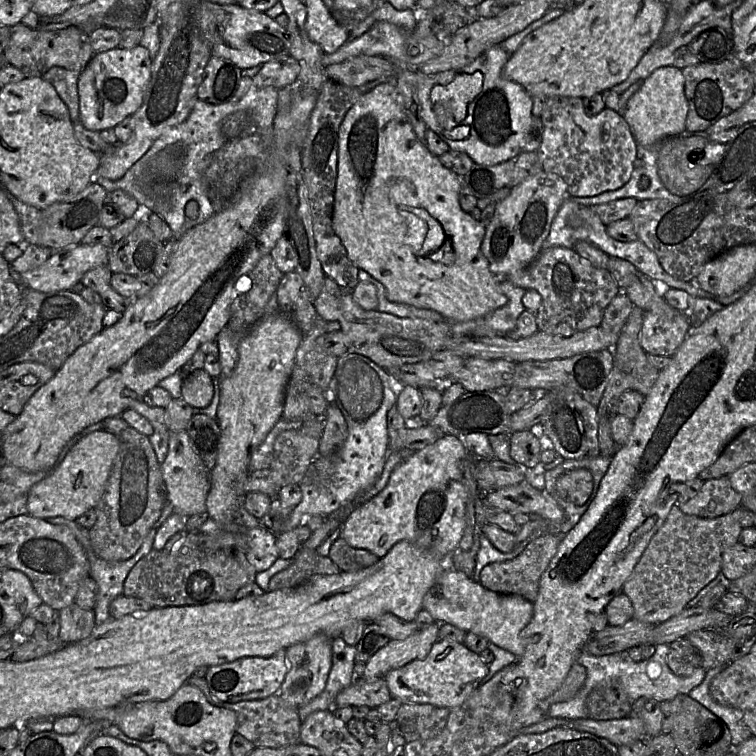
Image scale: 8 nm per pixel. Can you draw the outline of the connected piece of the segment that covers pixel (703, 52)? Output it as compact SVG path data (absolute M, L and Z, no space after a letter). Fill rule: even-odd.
M721 27L702 31L687 47L701 62L719 63L734 57L732 35Z

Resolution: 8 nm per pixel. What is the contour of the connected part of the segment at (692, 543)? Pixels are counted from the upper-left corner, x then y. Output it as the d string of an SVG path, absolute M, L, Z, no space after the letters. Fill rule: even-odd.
M678 504L671 508L621 591L632 602L635 619L653 625L669 620L717 577L723 552L738 542L743 529L740 524L743 509L740 506L716 518L702 518L683 513Z

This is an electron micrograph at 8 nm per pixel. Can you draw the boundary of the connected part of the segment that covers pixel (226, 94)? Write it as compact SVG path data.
M211 56L198 87L199 100L209 104L222 104L236 92L242 77L242 69L230 60Z

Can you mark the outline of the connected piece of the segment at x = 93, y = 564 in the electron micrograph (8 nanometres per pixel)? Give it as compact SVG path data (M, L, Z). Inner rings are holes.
M62 516L45 520L53 524L66 525L84 548L90 563L90 577L97 584L95 622L97 625L107 622L111 619L109 612L111 602L123 595L124 582L132 567L153 549L153 541L158 529L150 530L139 550L131 558L125 561L108 562L96 555L90 542L89 530L79 526L76 520L68 520Z

